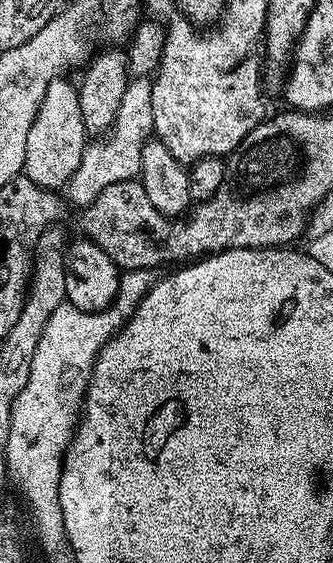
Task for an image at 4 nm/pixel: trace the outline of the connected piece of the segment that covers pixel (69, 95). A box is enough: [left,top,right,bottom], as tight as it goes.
[23,78,87,190]

